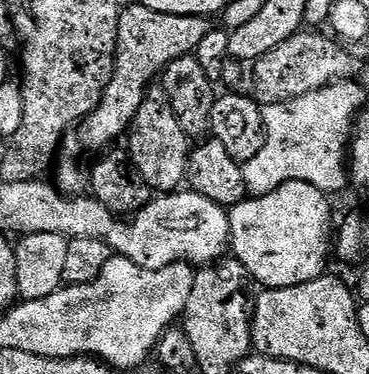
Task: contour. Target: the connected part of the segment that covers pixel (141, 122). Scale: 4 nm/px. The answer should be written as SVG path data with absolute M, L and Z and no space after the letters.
M150 90L143 98L133 124L129 127L128 140L127 155L139 170L139 174L147 178L154 193L176 192L186 183L189 174L191 138L180 125L179 118L175 116L175 110L164 90Z

